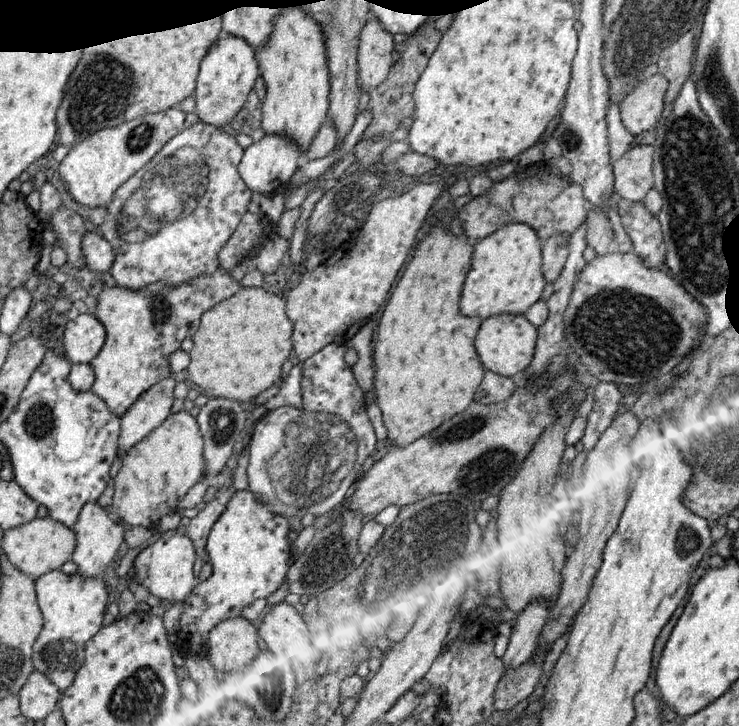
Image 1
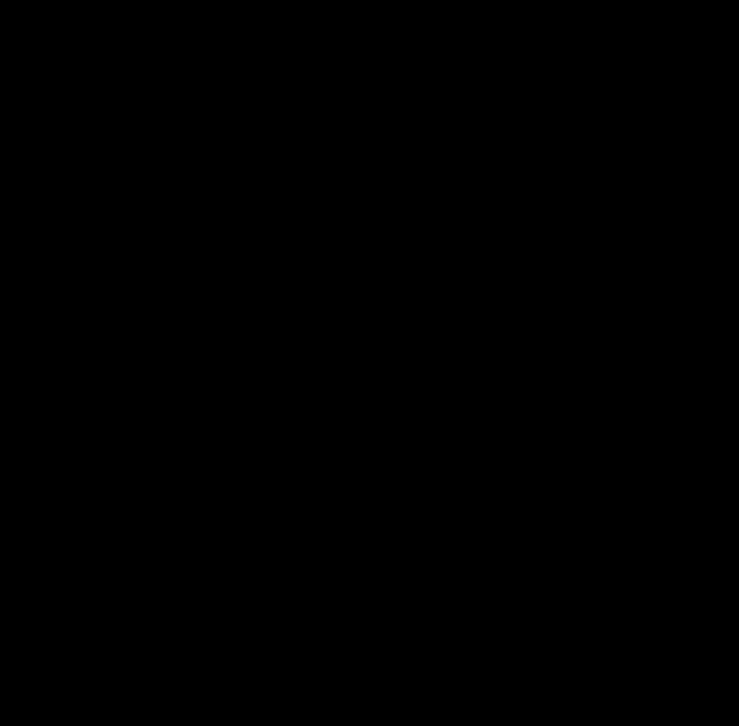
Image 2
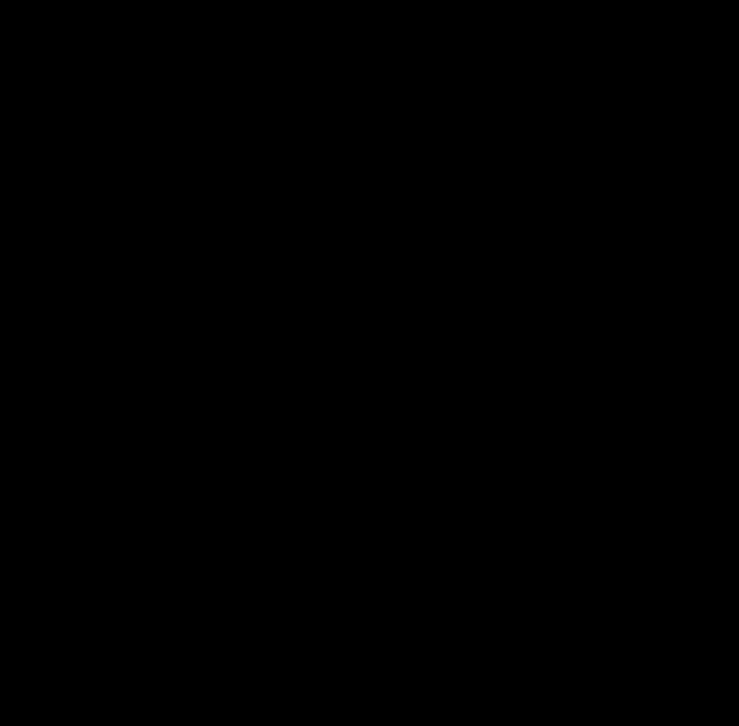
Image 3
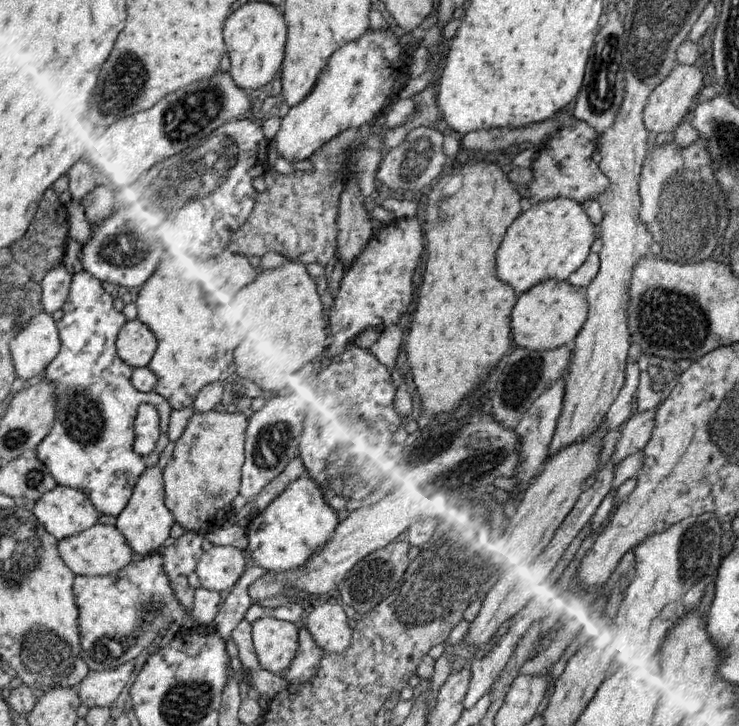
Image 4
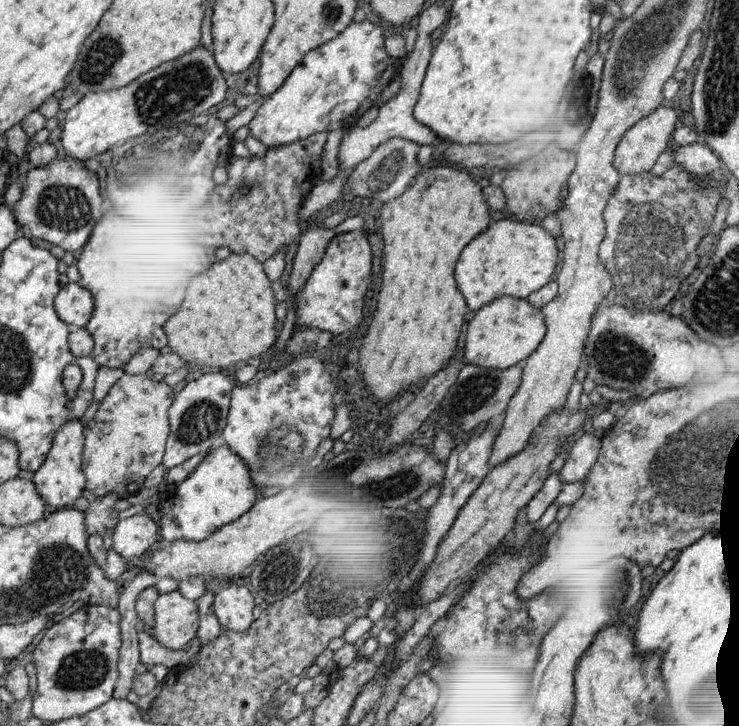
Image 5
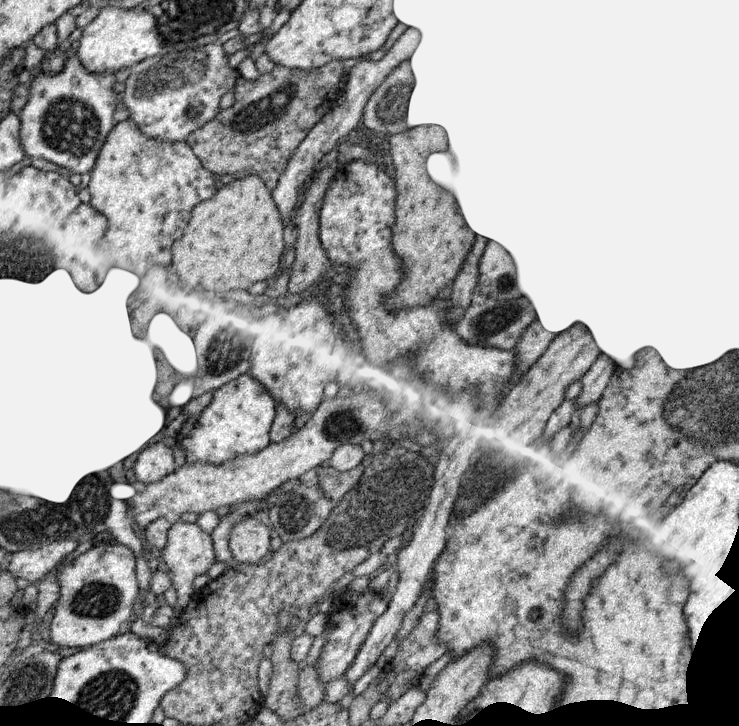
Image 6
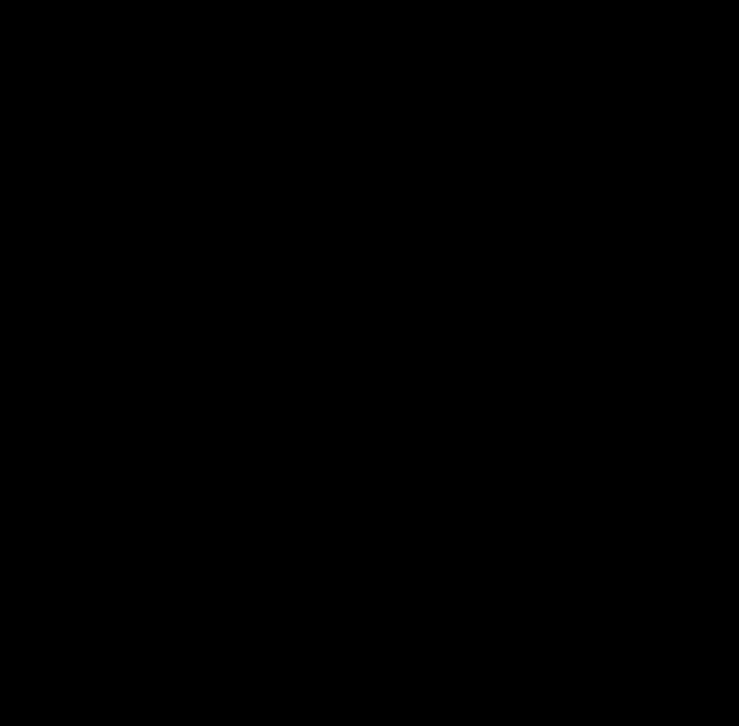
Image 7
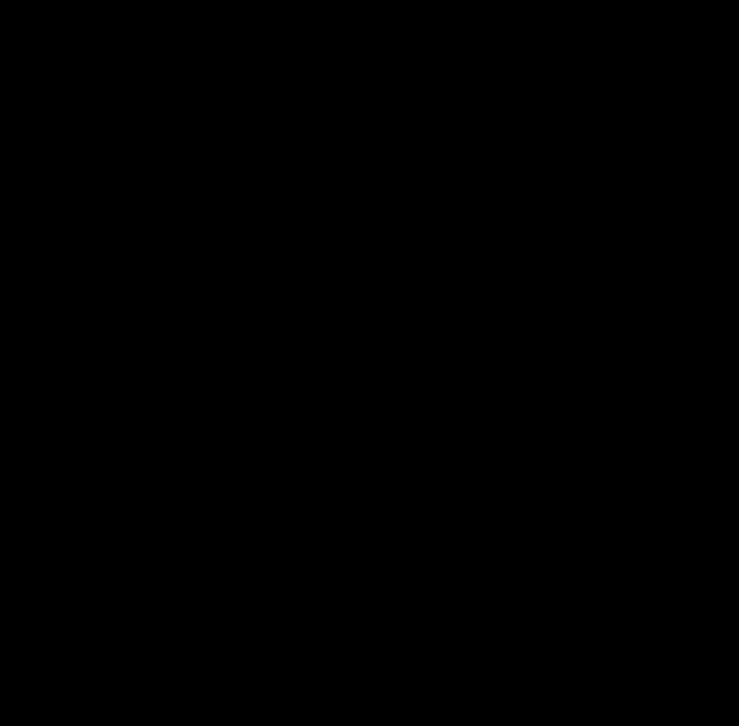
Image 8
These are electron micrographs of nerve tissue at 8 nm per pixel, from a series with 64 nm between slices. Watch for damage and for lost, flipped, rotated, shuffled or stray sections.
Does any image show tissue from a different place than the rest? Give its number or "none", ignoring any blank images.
none

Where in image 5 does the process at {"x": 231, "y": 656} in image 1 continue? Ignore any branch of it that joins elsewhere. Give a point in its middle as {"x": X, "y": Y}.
{"x": 175, "y": 619}

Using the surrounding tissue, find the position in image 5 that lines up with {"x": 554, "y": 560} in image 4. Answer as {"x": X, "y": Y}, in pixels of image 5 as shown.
{"x": 480, "y": 581}

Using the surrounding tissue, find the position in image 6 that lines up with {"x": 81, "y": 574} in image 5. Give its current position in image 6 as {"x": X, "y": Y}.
{"x": 99, "y": 504}

